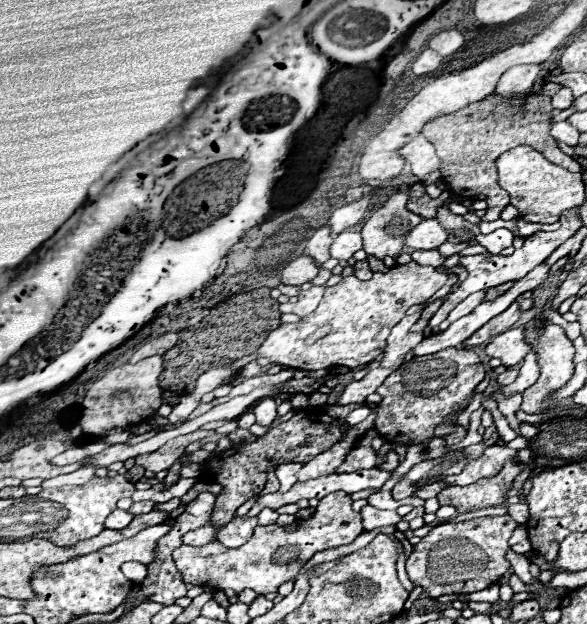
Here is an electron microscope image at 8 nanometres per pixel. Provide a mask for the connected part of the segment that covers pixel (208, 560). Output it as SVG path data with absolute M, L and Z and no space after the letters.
M330 493L320 499L314 515L306 521L296 519L292 525L286 527L278 527L278 525L256 527L252 539L248 539L244 545L236 549L228 549L218 541L212 541L210 545L204 545L200 549L180 545L172 553L172 557L178 571L182 573L184 583L188 585L206 585L210 589L222 589L222 591L232 589L236 593L244 589L254 589L260 595L268 595L268 593L276 593L284 581L296 577L300 567L314 553L338 545L348 545L362 531L364 531L362 517L352 509L350 495Z

